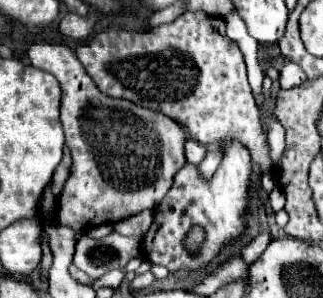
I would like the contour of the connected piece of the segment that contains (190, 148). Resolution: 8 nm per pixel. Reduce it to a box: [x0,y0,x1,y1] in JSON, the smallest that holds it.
[185,140,207,164]

